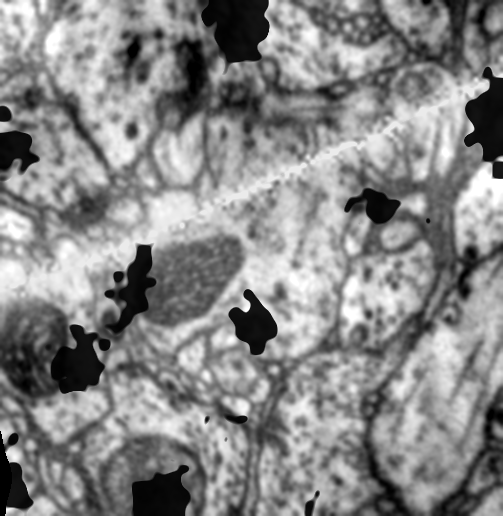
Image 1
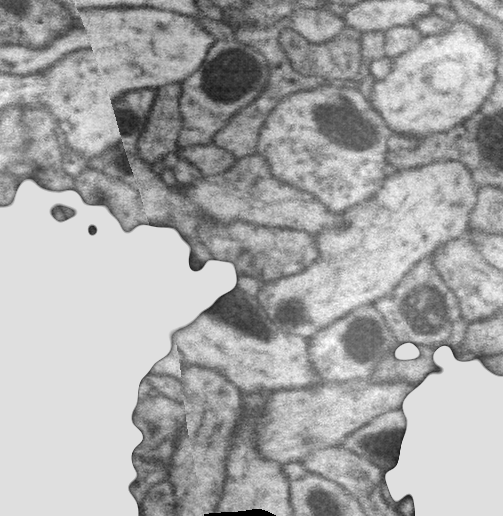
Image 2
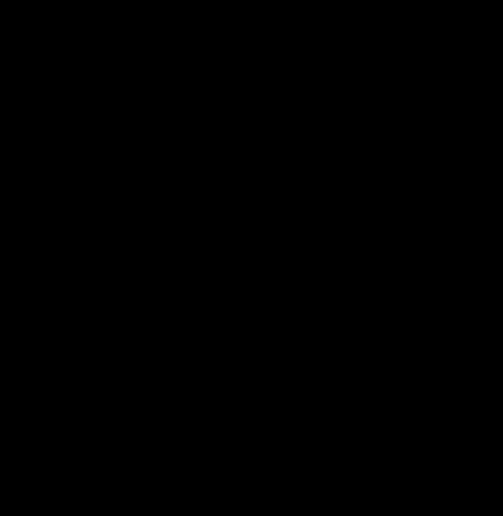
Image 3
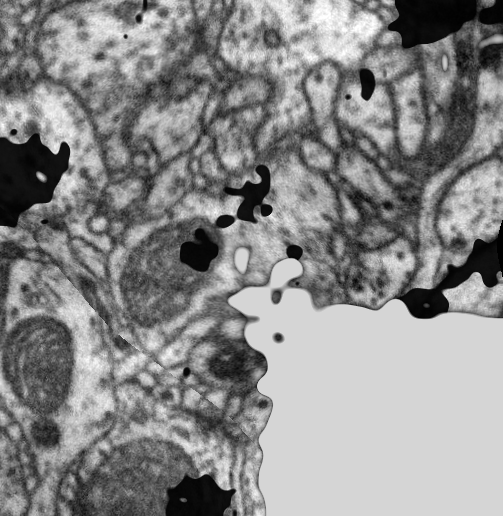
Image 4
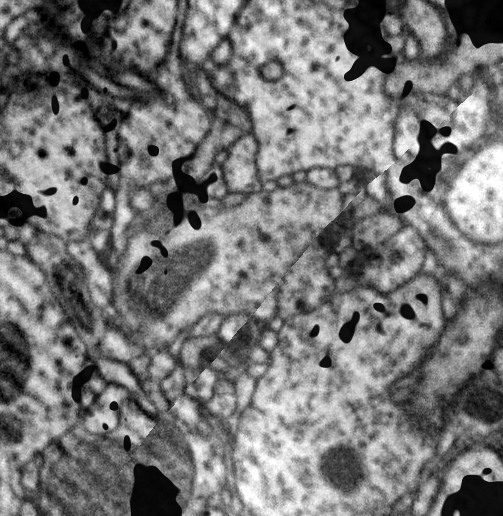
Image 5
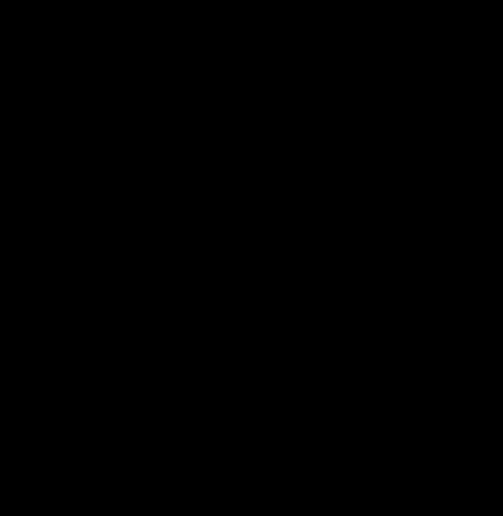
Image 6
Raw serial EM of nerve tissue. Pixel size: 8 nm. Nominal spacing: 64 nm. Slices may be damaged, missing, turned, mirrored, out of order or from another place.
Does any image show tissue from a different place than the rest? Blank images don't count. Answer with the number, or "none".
2

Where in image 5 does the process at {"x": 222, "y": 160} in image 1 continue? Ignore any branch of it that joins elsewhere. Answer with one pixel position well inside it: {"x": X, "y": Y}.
{"x": 241, "y": 170}

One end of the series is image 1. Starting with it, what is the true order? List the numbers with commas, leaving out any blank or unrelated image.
1, 4, 5

